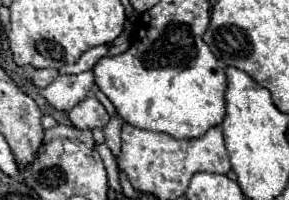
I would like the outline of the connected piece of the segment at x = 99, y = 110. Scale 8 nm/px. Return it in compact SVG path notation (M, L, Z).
M91 94L87 98L83 98L71 112L69 112L69 120L73 122L73 126L85 130L93 130L93 128L103 128L109 122L109 114L103 108L103 104Z

